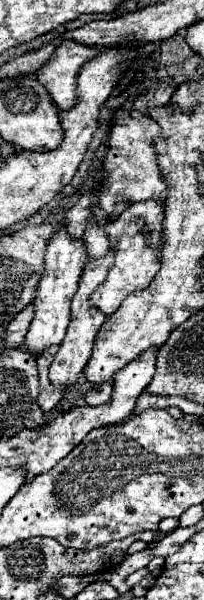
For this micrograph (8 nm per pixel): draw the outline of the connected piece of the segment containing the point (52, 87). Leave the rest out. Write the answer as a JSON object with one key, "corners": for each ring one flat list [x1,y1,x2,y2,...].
{"corners":[[63,40,57,46,57,52,51,54,49,62,45,62,37,70,37,80,45,86,45,90,61,110,73,108,77,96,77,70,83,66,85,60,99,54,99,48,85,46,75,40]]}

